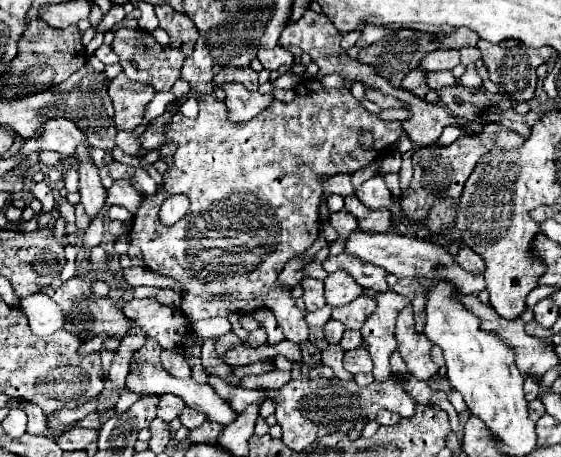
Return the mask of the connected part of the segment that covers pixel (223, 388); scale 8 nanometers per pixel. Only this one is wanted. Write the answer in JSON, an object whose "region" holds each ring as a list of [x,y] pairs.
{"region":[[[209,376],[209,384],[215,388],[215,392],[235,410],[235,412],[243,412],[249,404],[259,402],[263,398],[263,392],[259,390],[245,390],[241,386],[231,386],[223,380],[219,380],[219,376]]]}

